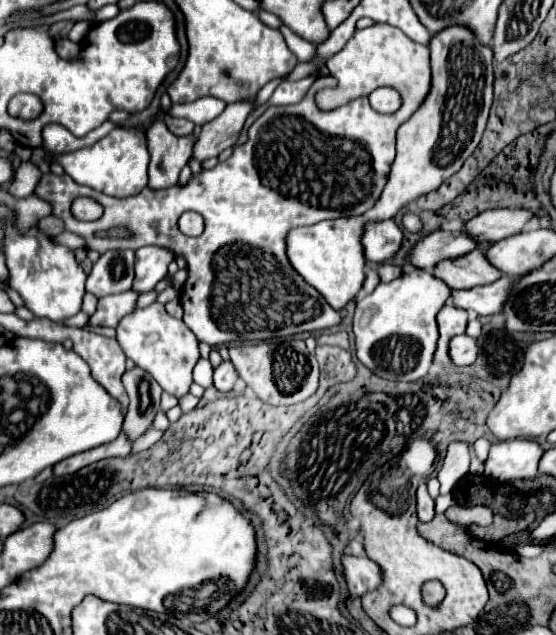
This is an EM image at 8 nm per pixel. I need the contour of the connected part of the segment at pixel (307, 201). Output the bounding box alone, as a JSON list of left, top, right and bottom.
[35,24,431,346]

